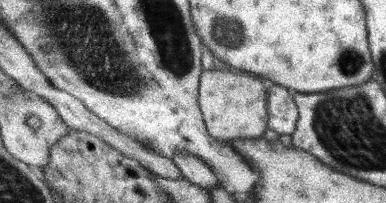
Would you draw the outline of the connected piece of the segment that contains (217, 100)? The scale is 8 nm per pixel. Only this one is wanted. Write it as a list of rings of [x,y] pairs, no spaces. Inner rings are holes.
[[[214,68],[213,70],[201,70],[199,75],[199,86],[197,89],[197,104],[203,117],[203,124],[210,137],[222,143],[234,140],[247,140],[260,138],[267,125],[266,111],[266,90],[265,82],[258,77],[250,77],[247,72],[235,71],[234,73],[226,69]]]

